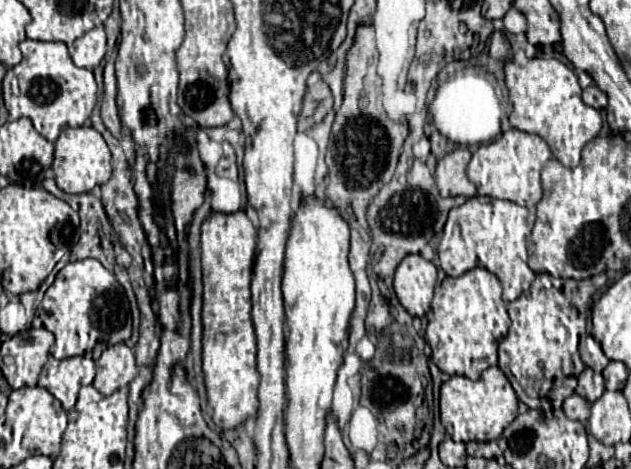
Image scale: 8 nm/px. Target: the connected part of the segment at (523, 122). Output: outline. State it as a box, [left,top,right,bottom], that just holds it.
[505,57,601,167]

